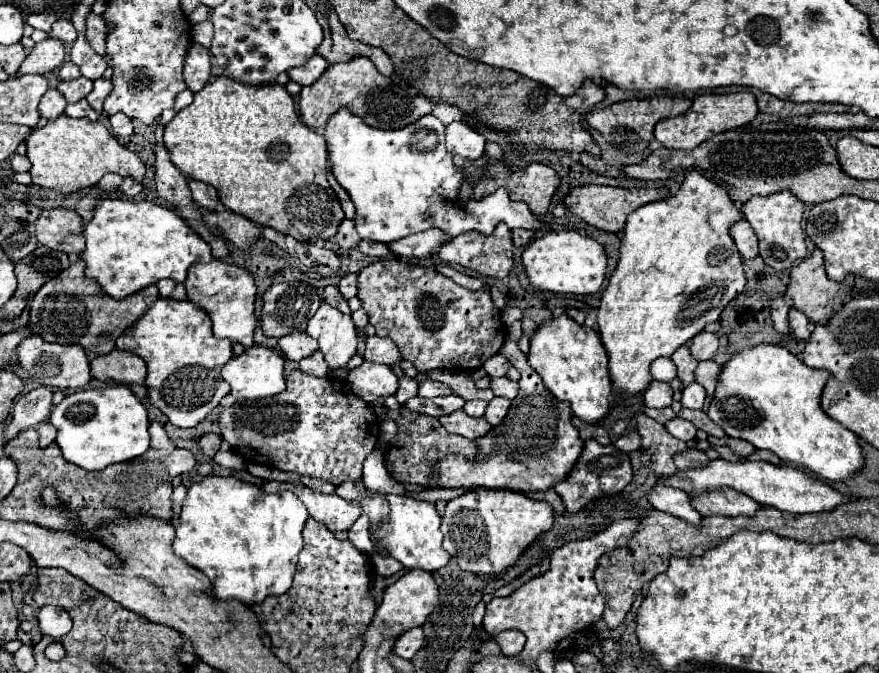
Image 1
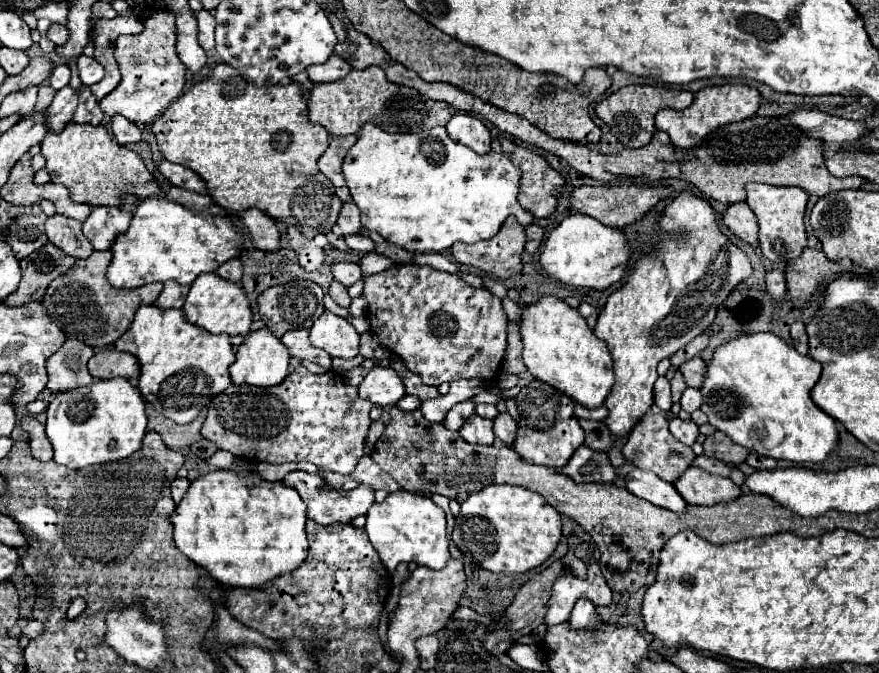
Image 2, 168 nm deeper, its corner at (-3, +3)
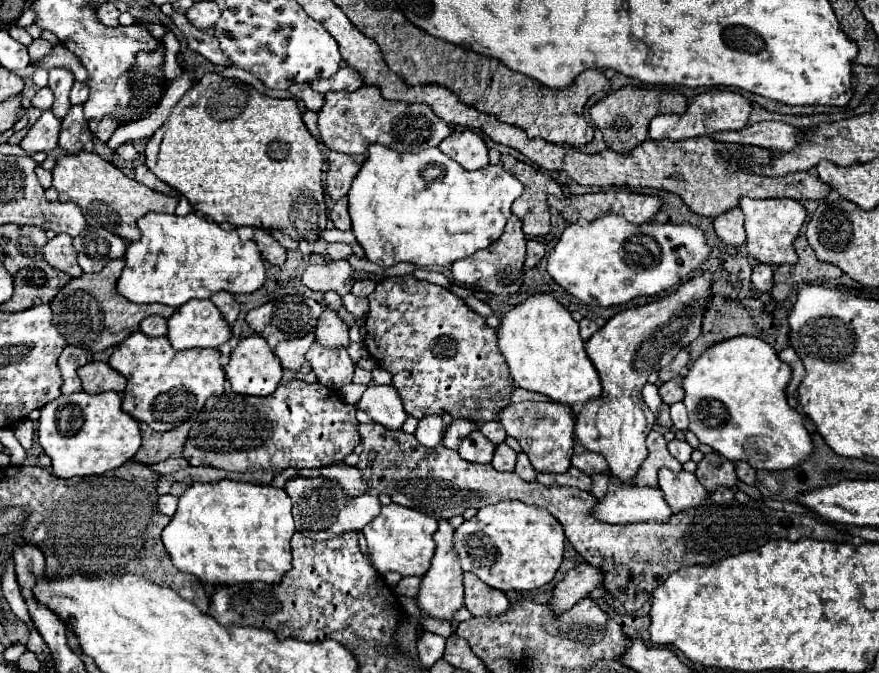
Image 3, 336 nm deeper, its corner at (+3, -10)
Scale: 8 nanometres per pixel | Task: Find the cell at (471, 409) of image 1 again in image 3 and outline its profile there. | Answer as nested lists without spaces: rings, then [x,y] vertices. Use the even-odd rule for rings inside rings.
[[[489,422],[489,424],[483,424],[481,426],[481,432],[497,446],[497,444],[503,444],[505,438],[507,438],[507,432],[505,428],[499,424],[499,422]]]

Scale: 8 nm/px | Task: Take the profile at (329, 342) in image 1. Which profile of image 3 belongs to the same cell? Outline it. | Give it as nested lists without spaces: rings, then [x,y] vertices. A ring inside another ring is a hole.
[[[313,342],[311,350],[307,352],[307,362],[311,364],[317,382],[339,390],[341,386],[349,384],[353,378],[353,360],[349,358],[347,350],[329,350],[323,348],[319,342]]]

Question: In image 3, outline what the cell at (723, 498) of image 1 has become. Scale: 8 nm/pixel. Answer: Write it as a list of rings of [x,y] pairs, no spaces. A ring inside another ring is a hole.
[[[669,468],[659,470],[659,488],[665,492],[665,500],[673,512],[697,508],[705,502],[707,492],[695,478],[695,474],[681,470],[671,472]]]

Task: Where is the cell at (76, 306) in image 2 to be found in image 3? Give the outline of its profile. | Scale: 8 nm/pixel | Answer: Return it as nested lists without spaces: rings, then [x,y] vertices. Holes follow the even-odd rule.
[[[123,258],[111,260],[97,274],[83,274],[81,278],[73,278],[59,294],[53,298],[53,322],[57,330],[65,336],[67,344],[79,346],[87,352],[101,352],[107,346],[121,344],[129,334],[139,330],[139,322],[147,316],[159,314],[169,318],[175,314],[175,308],[167,308],[163,304],[135,304],[115,292],[115,284],[119,280],[119,272],[123,266]]]

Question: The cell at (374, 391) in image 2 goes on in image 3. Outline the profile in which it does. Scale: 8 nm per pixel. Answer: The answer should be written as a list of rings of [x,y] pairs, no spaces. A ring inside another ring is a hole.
[[[377,384],[367,386],[357,408],[367,412],[373,418],[373,422],[389,430],[401,430],[407,420],[403,402],[399,400],[399,394],[395,392],[393,386],[377,386]]]

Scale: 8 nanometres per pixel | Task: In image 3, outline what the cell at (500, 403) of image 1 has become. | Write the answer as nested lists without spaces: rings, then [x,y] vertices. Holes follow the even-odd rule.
[[[499,444],[491,462],[493,468],[499,472],[513,472],[515,462],[517,462],[517,454],[507,444]]]

